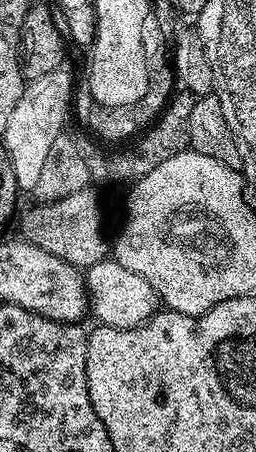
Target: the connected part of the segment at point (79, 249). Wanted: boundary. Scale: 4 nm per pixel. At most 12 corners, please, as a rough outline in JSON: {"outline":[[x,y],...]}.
{"outline":[[90,188],[39,203],[21,239],[80,270],[107,259]]}

